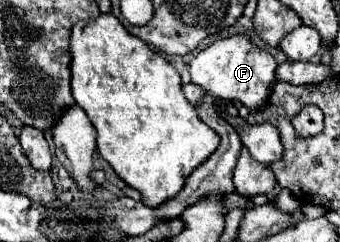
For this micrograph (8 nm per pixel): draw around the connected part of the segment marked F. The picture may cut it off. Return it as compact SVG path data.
M234 35L212 43L202 49L190 63L190 75L196 85L200 85L208 95L222 97L226 101L242 101L248 109L260 109L266 105L272 85L276 79L276 61L270 53L254 47L246 37Z

